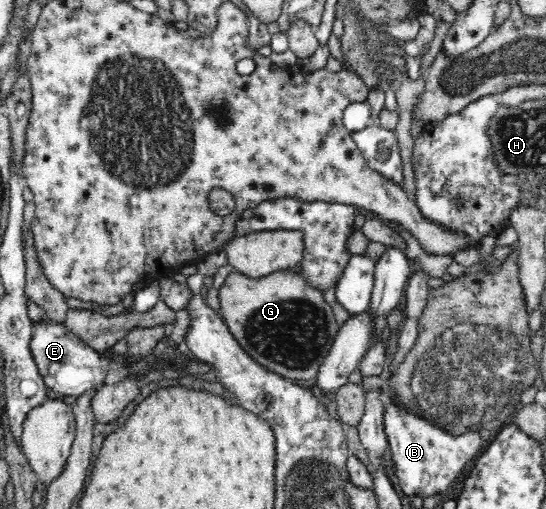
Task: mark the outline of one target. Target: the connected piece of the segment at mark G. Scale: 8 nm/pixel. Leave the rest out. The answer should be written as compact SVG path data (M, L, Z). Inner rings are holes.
M295 269L273 272L260 278L250 278L245 274L232 272L217 289L219 310L216 311L226 323L229 333L256 364L298 384L315 379L338 334L339 326L333 308L324 301L323 295L319 290L312 290L307 286Z

